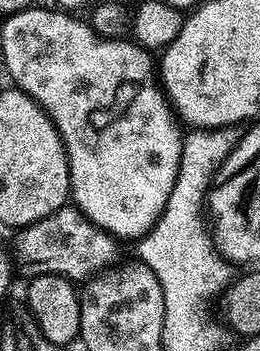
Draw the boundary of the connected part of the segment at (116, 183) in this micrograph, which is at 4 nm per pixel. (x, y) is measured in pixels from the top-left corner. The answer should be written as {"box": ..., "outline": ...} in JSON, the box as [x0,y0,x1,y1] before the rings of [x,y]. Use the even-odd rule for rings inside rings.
{"box":[39,30,185,240],"outline":[[[94,30],[91,46],[103,46],[111,54],[87,54],[83,58],[79,42],[75,42],[75,54],[63,50],[59,82],[47,78],[47,86],[59,86],[59,98],[39,106],[44,112],[55,106],[49,117],[67,114],[67,106],[75,106],[75,114],[67,122],[63,118],[51,119],[67,153],[74,205],[112,237],[138,240],[163,214],[177,180],[185,134],[179,131],[180,119],[157,77],[152,51],[139,54],[141,46],[135,54],[115,54],[115,50],[123,50],[126,40],[103,38]],[[147,146],[151,146],[151,162],[147,159]]]}

